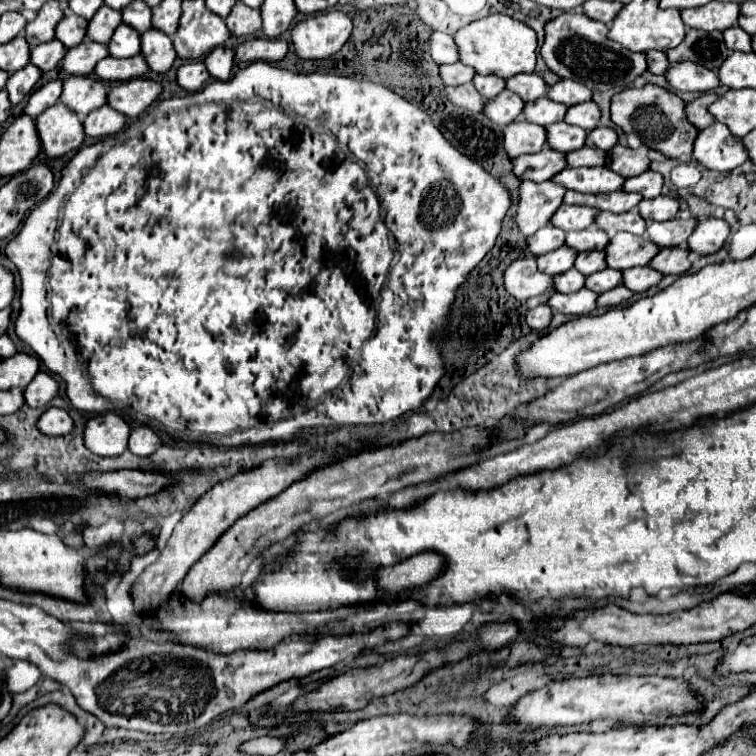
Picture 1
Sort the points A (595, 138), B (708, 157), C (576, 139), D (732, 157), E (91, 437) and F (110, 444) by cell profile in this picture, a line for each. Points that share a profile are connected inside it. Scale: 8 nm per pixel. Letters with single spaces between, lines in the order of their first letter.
A
B D
C
E F

